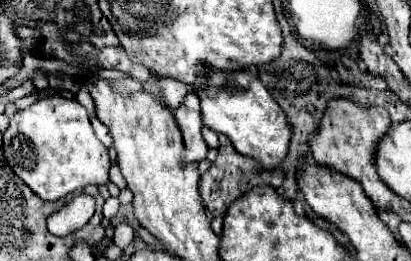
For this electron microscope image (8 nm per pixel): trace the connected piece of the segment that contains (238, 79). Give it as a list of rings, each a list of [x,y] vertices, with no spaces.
[[[210,73],[208,87],[196,91],[202,103],[202,119],[212,131],[226,135],[234,149],[260,163],[262,169],[280,169],[288,157],[292,127],[284,109],[270,97],[256,73]]]

